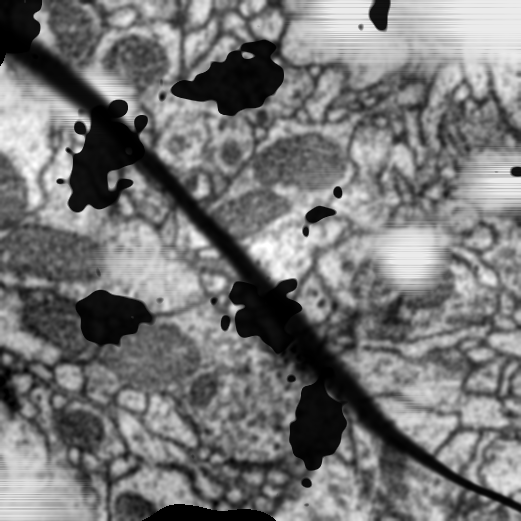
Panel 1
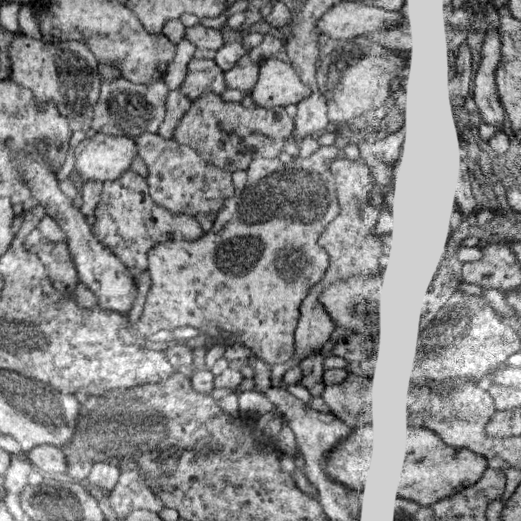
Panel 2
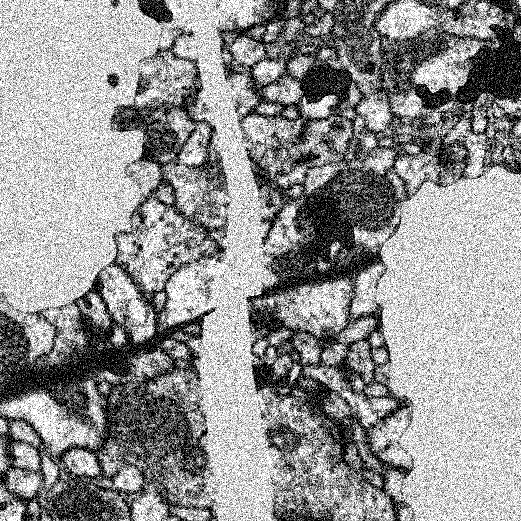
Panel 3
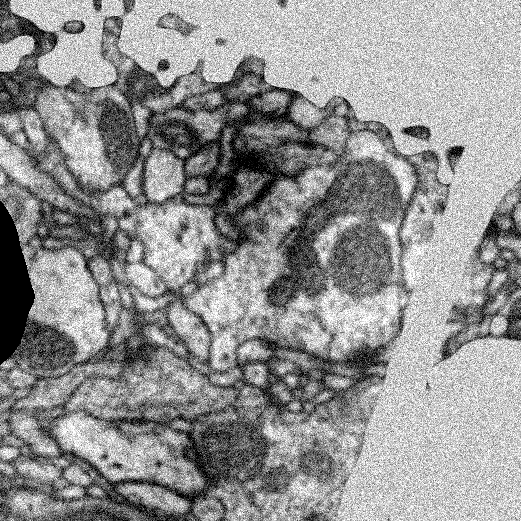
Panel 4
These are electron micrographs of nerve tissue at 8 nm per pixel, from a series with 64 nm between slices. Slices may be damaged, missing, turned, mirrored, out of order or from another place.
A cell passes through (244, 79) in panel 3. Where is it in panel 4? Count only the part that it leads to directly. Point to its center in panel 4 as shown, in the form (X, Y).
(213, 100)

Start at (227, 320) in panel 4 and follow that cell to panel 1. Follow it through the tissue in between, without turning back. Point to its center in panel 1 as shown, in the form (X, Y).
(255, 245)

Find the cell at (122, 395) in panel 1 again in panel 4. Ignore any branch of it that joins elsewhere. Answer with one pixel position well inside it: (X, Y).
(208, 510)

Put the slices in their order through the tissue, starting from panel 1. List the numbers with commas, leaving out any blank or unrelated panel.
1, 2, 3, 4

